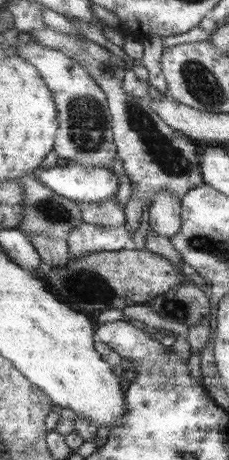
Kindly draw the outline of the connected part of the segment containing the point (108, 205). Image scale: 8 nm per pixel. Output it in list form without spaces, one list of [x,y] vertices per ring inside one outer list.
[[[115,196],[103,202],[82,203],[84,222],[119,228],[126,224],[127,217],[125,209],[118,206]]]

